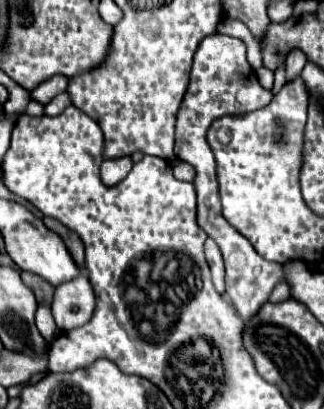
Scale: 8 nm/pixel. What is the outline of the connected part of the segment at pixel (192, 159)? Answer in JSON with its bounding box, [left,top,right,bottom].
[174,37,284,321]

